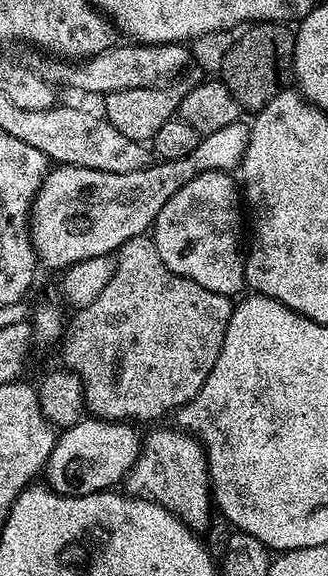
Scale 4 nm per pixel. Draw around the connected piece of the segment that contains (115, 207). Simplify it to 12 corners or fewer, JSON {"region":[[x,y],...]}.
{"region":[[249,125],[183,159],[50,168],[29,214],[44,268],[116,254],[167,199],[236,170]]}

